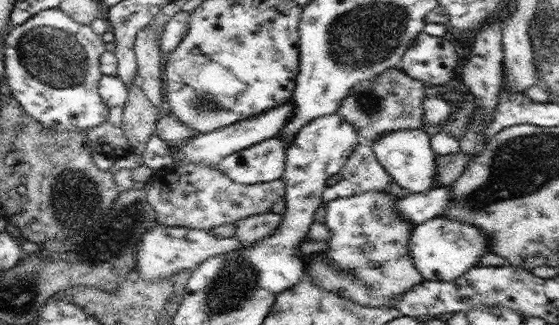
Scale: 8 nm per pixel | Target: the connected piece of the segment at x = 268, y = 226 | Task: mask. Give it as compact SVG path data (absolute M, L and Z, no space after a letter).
M272 212L251 215L234 224L233 237L247 242L261 241L261 239L275 234L275 230L280 226L281 221L282 215L276 215Z

